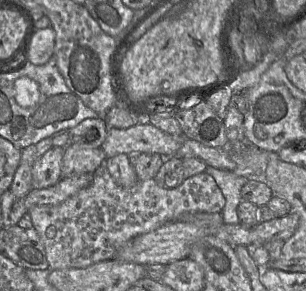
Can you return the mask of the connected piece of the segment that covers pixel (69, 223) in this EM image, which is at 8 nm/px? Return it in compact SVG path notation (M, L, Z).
M101 166L93 173L93 181L87 188L80 190L61 204L34 206L28 214L33 228L44 245L49 268L63 270L84 268L114 259L123 244L133 237L153 231L168 222L178 222L176 218L183 213L221 213L225 202L217 183L206 172L186 178L180 186L173 189L160 187L154 179L138 181L134 187L125 189L116 184L105 166Z

